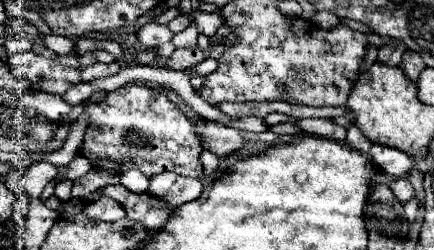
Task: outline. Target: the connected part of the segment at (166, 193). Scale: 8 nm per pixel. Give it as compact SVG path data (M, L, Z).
M162 172L160 176L152 176L148 192L152 192L152 196L164 198L176 208L180 204L196 200L196 196L200 196L202 192L202 182L192 176L180 176L176 172Z

